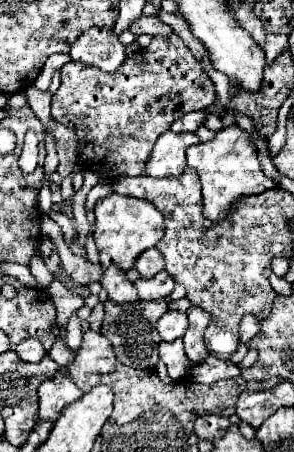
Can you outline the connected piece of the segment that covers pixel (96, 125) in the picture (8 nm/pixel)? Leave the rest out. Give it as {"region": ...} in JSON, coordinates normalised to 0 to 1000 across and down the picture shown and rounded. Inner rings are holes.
{"region":[[[605,80],[517,84],[503,106],[476,106],[388,159],[347,159],[320,146],[265,150],[265,137],[231,137],[204,159],[204,195],[190,208],[177,208],[177,261],[252,288],[265,314],[265,363],[286,376],[306,372],[367,403],[408,389],[490,389],[490,363],[510,350],[537,301],[578,288],[605,257],[660,243],[701,243],[735,221],[721,177],[701,168],[687,142],[646,119]]]}

